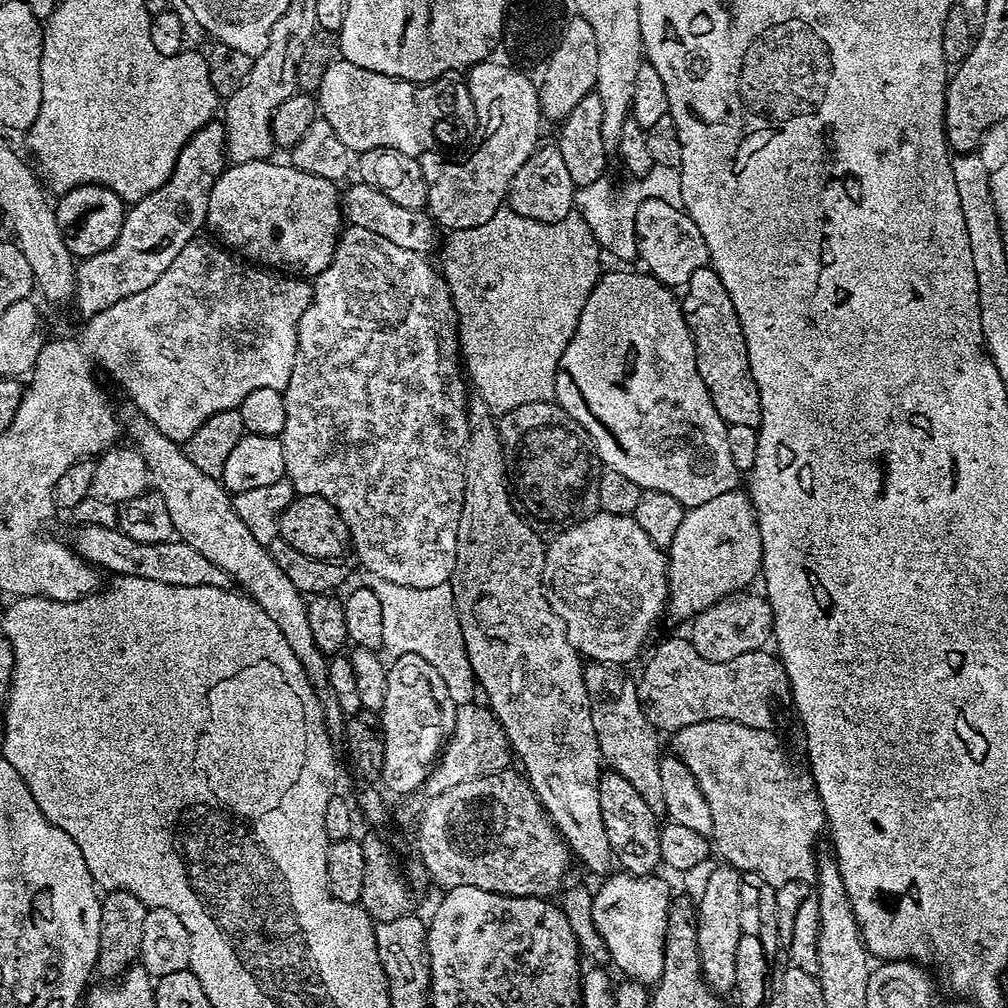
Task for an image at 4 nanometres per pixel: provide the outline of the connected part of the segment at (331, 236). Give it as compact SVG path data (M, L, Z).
M271 159L251 160L225 167L210 190L207 227L212 228L217 236L215 239L221 245L239 254L245 261L259 262L269 269L283 270L300 278L318 277L326 266L330 266L342 231L341 189L333 181L314 178L314 174L306 174L292 167L291 163L272 163Z

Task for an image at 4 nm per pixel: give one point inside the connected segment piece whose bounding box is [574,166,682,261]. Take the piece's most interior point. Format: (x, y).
(613, 222)

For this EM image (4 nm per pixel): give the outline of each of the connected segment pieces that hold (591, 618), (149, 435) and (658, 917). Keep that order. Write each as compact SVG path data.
M599 510L593 516L587 516L585 520L577 520L574 526L557 531L553 536L556 537L552 541L550 539L547 541L544 550L544 593L548 596L554 614L558 614L558 618L562 618L562 622L566 626L566 634L572 645L581 657L597 664L625 666L624 664L630 663L631 660L638 659L637 661L639 661L641 659L640 651L643 650L644 643L647 642L648 635L652 632L652 627L659 622L660 615L663 617L666 612L668 603L668 558L665 549L659 548L654 542L650 542L650 534L646 534L646 530L642 530L642 526L638 526L635 515L619 516Z
M133 414L126 424L126 436L134 445L141 458L146 462L151 487L166 502L166 510L170 513L172 531L179 539L184 540L198 554L203 554L218 570L226 570L229 581L241 584L246 595L274 618L278 630L286 642L290 642L290 650L294 650L294 658L302 662L302 670L308 675L308 681L320 698L320 707L324 709L324 724L329 733L340 734L344 730L345 715L342 706L338 706L338 698L328 684L329 657L314 642L314 634L310 634L310 618L305 597L294 588L286 574L279 569L278 563L268 552L267 547L246 530L246 522L238 518L232 505L232 496L226 491L223 483L215 476L202 474L190 458L186 458L183 447L177 441L166 438L158 430L154 422L145 416Z
M623 870L609 875L601 884L604 885L598 890L595 889L592 898L594 926L606 946L611 963L616 963L615 971L617 973L619 973L618 971L624 972L620 974L629 980L637 980L639 984L655 985L662 974L664 965L664 943L668 938L668 911L672 909L674 903L671 886L660 877L660 874L632 876Z

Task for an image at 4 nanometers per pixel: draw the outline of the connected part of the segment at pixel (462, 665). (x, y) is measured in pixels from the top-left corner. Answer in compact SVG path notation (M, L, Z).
M446 582L427 589L387 584L384 590L384 600L388 607L382 618L383 651L394 658L402 654L416 654L426 659L426 662L430 662L438 670L457 707L473 703L478 694L478 685L473 667L470 666L469 655L466 654L451 583Z

